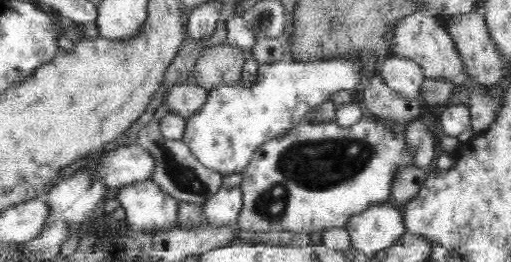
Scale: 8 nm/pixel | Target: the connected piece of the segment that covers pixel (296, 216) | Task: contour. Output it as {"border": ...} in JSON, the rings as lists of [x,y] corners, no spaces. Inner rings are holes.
{"border":[[[367,113],[351,126],[341,126],[336,120],[321,124],[302,121],[291,127],[287,134],[267,140],[263,146],[259,146],[242,173],[240,189],[243,193],[243,207],[236,226],[239,230],[253,232],[284,230],[295,235],[301,232],[323,233],[331,228],[344,227],[355,214],[363,213],[371,206],[391,202],[394,177],[402,169],[412,166],[416,151],[408,148],[404,130],[398,134],[395,128],[392,130],[385,122],[389,121]]]}

